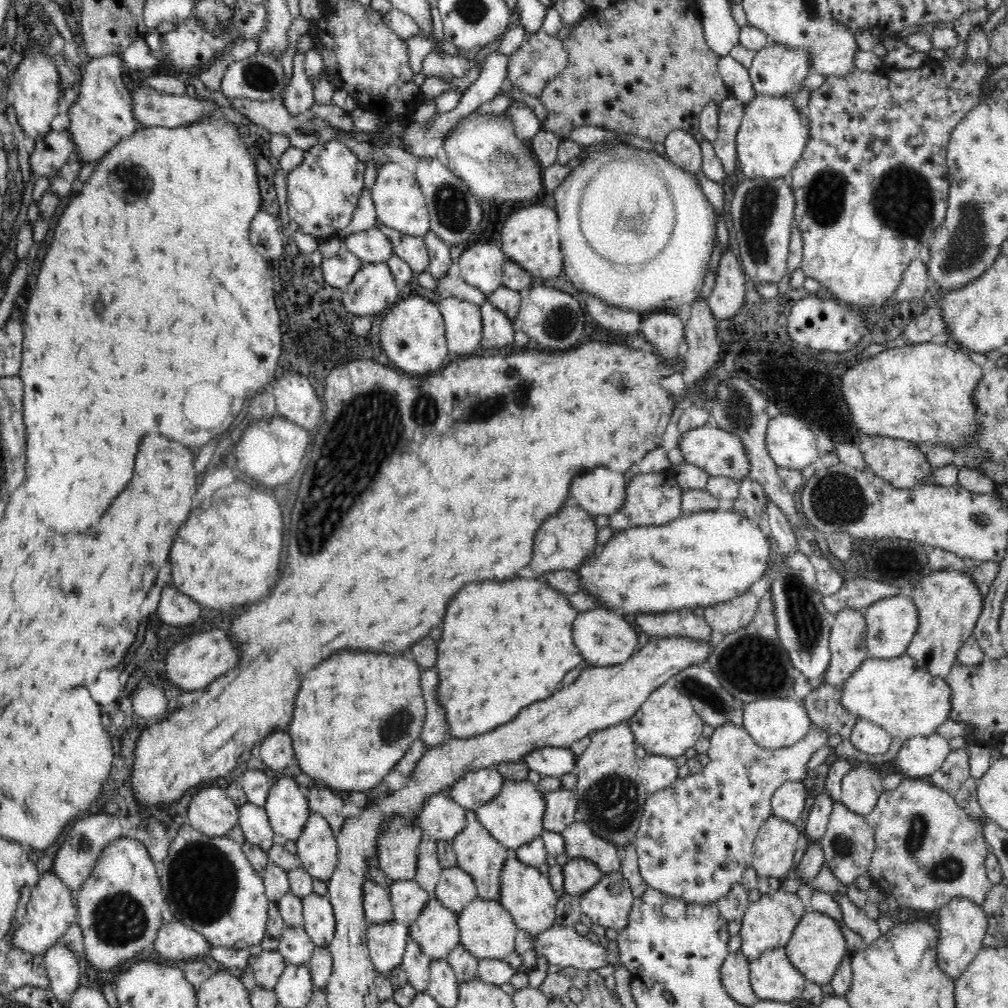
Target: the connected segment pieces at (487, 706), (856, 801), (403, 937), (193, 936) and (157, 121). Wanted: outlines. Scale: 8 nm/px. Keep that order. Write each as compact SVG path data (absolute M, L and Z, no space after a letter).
M528 577L462 588L446 608L436 658L437 701L444 709L449 734L467 739L490 732L512 720L522 708L554 694L562 678L583 660L572 642L574 620L576 610L570 608L564 594Z
M867 765L852 767L842 777L840 802L864 817L874 808L884 792L882 778Z
M398 922L369 924L367 948L377 972L387 975L402 965L407 946L408 928Z
M180 920L164 922L158 929L153 944L154 952L163 961L186 961L189 958L204 957L212 950L202 934L188 928Z
M148 86L132 88L134 118L143 126L168 129L207 119L215 110L211 101L202 101L187 94L167 94Z

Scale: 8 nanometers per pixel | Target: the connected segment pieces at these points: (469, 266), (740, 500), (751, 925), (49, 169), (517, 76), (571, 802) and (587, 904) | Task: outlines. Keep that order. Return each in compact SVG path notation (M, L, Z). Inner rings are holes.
M476 243L459 257L459 276L483 293L503 286L506 255L499 243Z
M749 479L740 482L739 495L732 502L731 510L747 516L758 524L760 515L767 510L768 496L762 486Z
M781 889L762 895L756 902L750 902L744 916L740 919L739 931L742 938L740 951L748 959L748 963L758 959L764 952L786 946L804 913L804 904L797 894Z
M67 129L57 132L51 130L43 138L35 139L35 147L29 156L32 173L51 177L70 159L74 158L75 144Z
M540 29L524 38L518 49L509 56L507 77L510 78L512 87L516 86L526 94L539 98L546 84L566 68L567 56L568 53L564 48L563 41L558 39L556 35L551 36Z
M560 788L557 791L543 793L546 806L542 829L561 833L576 819L577 800L572 790Z
M621 872L603 878L579 898L581 911L590 923L612 928L620 934L628 924L628 914L634 897L630 884Z

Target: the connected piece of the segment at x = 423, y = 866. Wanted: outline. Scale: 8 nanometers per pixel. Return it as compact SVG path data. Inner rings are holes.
M424 837L420 842L418 851L414 881L432 896L440 881L441 872L444 870L437 856L437 844Z

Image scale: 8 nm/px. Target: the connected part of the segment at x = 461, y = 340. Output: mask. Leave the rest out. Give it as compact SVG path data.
M445 296L438 305L445 322L446 341L451 355L472 356L472 352L482 344L481 308L450 296Z

